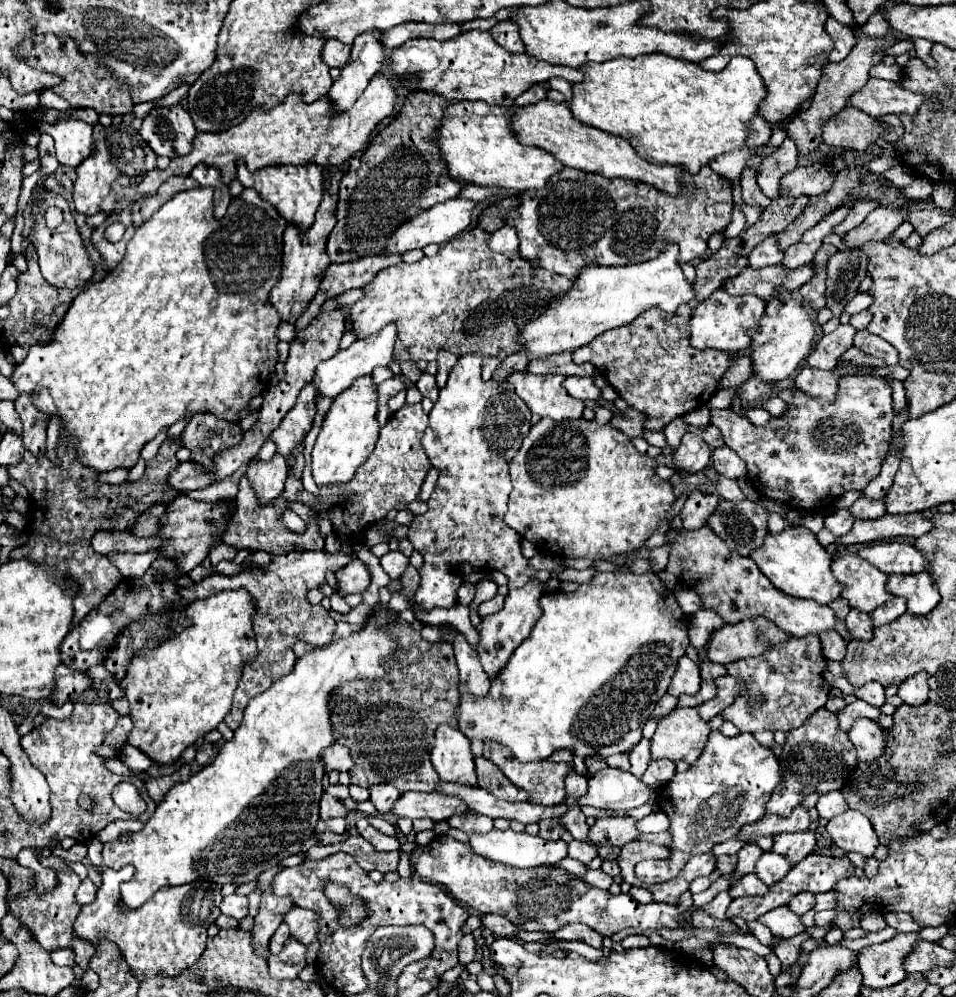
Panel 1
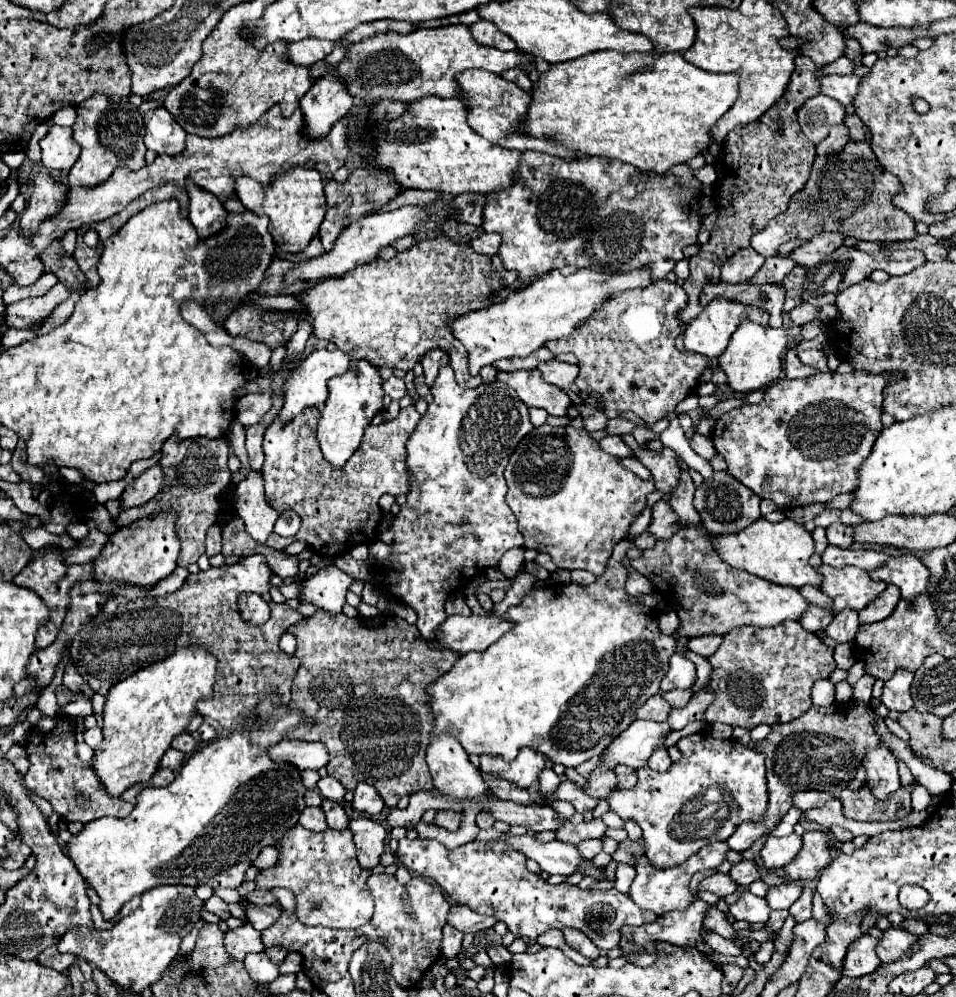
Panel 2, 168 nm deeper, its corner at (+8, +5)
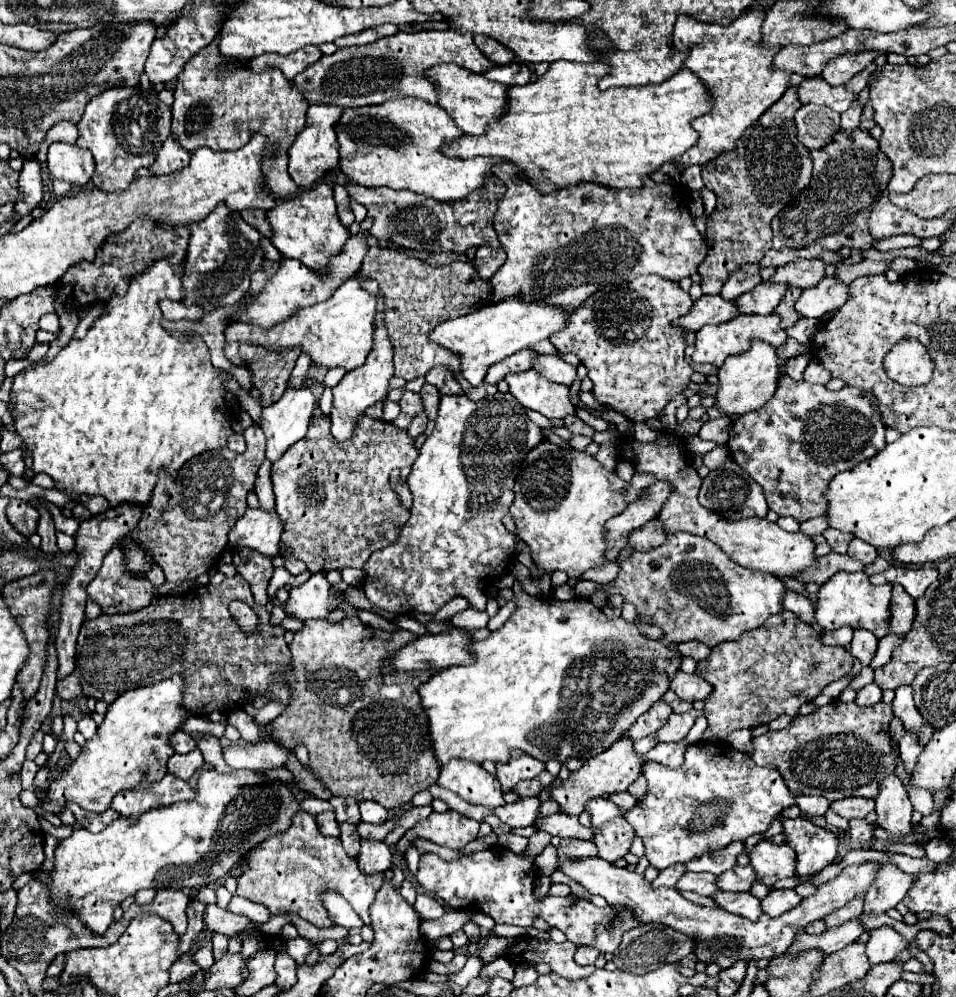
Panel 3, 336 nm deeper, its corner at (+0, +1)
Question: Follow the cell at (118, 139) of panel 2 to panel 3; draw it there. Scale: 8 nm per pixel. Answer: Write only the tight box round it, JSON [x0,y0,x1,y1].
[78,88,172,192]

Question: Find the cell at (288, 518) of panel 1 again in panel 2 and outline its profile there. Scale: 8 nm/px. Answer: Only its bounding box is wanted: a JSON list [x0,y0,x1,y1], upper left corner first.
[264,406,420,554]

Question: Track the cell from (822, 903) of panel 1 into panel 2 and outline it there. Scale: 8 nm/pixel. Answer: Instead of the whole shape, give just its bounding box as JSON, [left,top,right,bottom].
[788,886,814,922]

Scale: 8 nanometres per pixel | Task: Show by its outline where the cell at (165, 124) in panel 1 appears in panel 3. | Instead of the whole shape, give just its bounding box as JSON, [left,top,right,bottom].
[150,134,190,176]

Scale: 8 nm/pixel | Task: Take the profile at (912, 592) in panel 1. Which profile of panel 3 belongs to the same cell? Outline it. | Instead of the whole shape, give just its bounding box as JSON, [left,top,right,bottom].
[870,566,938,598]

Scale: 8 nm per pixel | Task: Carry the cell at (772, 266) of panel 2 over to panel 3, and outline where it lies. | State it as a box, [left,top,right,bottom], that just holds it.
[734,282,786,314]

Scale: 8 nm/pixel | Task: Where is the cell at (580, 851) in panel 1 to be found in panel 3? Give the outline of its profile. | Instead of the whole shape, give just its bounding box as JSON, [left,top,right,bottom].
[594,818,634,862]

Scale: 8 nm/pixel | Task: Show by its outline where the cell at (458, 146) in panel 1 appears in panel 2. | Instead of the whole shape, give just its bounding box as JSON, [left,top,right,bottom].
[372,96,522,194]

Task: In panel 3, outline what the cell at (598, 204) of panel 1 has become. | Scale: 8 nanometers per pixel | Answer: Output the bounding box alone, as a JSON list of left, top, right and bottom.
[490,162,708,312]

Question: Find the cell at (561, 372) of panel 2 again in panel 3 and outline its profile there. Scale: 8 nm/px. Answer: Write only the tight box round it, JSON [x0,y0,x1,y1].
[532,356,576,386]

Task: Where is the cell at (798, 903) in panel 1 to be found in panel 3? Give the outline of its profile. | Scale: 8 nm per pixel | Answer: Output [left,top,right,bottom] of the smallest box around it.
[762,890,800,916]

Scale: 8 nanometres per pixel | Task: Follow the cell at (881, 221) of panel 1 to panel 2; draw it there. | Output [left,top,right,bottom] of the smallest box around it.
[790,232,846,268]

